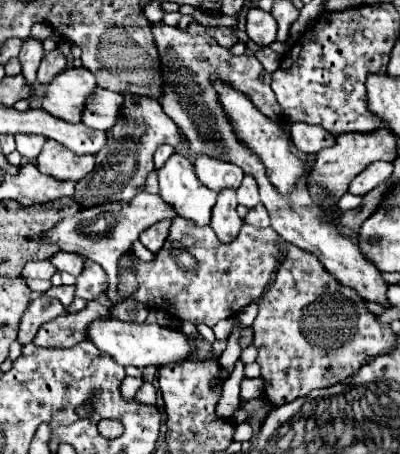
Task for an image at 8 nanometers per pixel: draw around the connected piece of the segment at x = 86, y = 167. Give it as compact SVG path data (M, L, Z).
M46 139L44 151L36 157L36 167L40 173L60 181L80 181L94 169L94 157L76 155L64 145Z

